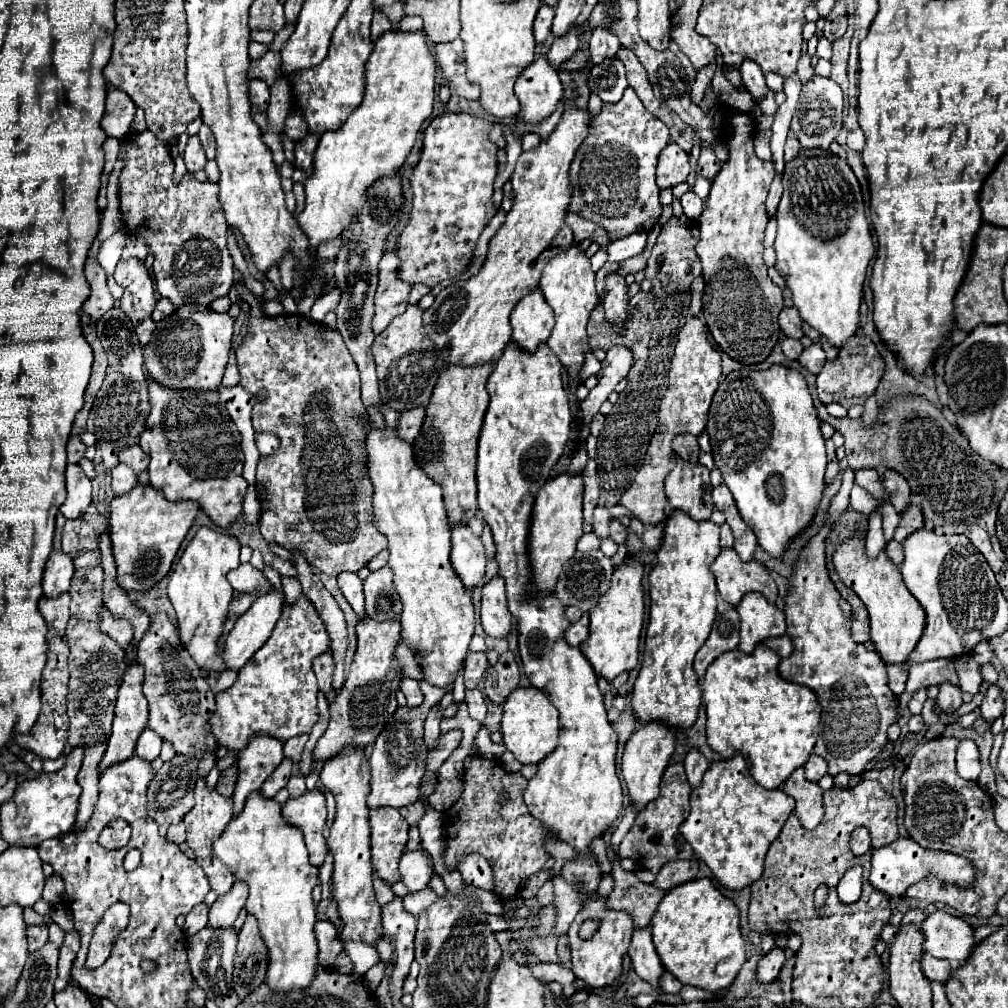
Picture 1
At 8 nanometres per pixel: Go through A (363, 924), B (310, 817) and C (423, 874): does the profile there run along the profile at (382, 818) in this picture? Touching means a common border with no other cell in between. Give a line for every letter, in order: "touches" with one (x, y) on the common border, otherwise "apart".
A: touches (370, 840)
B: apart
C: touches (398, 864)

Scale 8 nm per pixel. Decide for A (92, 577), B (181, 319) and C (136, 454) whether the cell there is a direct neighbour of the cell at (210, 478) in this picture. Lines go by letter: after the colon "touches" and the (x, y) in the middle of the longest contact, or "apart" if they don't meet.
A: apart
B: touches (180, 387)
C: touches (146, 453)

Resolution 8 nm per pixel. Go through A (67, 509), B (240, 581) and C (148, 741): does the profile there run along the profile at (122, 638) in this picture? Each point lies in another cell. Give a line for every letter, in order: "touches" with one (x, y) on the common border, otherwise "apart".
A: apart
B: apart
C: apart

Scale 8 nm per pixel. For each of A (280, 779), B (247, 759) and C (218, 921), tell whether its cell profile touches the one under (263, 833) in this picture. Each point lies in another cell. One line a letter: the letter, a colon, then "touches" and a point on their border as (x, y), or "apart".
A: touches (265, 796)
B: touches (245, 801)
C: touches (248, 889)

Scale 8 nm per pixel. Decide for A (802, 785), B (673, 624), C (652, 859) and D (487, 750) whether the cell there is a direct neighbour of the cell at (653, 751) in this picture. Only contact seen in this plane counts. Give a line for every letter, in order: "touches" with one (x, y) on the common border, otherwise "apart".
A: apart
B: touches (659, 722)
C: touches (658, 790)
D: apart

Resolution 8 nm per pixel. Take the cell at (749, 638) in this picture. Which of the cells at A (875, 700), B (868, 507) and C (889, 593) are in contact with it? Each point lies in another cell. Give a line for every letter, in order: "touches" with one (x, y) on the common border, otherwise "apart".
A: touches (786, 622)
B: apart
C: apart

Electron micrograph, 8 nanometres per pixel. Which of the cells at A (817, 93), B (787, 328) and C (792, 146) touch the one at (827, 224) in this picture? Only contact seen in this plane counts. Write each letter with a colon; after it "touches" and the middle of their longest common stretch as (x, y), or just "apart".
A: touches (814, 147)
B: touches (798, 312)
C: touches (794, 156)

